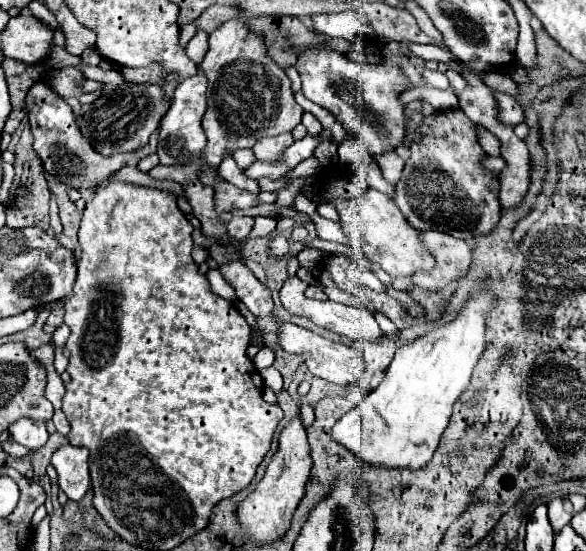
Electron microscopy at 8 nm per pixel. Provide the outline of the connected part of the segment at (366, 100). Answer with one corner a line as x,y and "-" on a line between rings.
326,41
318,51
306,51
302,59
298,59
296,69
302,77
304,95
328,109
344,129
354,131
370,155
378,155
398,147
404,137
404,115
398,95
410,87
404,73
388,61
382,63
358,63
350,61
350,57
330,49

